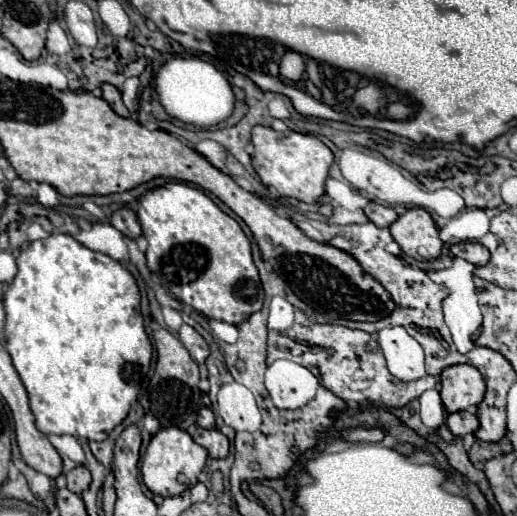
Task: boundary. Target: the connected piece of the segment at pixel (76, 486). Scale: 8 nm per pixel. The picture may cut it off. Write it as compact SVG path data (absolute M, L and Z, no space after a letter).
M76 466L74 470L70 470L66 474L66 482L68 482L68 490L74 492L74 494L82 494L90 482L92 482L92 476L90 476L90 470L86 466Z

